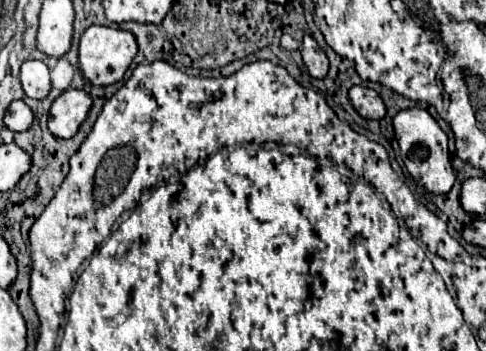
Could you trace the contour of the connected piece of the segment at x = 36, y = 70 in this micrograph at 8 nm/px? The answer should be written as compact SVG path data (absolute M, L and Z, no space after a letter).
M26 61L20 69L20 81L24 93L32 99L44 99L52 85L50 85L50 69L42 61Z

